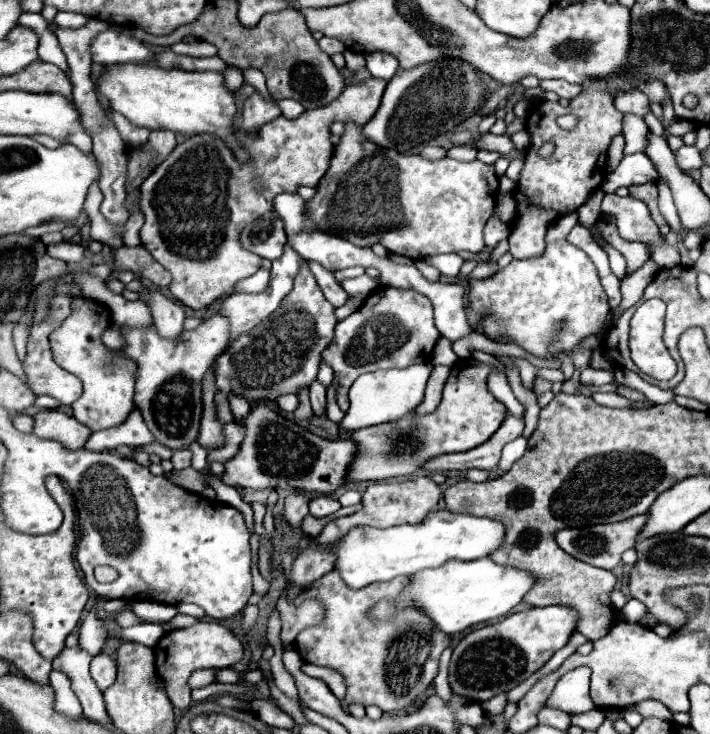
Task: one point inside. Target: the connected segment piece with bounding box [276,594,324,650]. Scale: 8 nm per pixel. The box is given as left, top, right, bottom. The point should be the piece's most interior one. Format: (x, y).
(311, 612)

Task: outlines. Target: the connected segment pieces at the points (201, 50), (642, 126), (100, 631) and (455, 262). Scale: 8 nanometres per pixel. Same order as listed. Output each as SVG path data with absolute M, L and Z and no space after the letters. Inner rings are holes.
M192 40L192 42L178 42L172 46L174 52L178 54L186 54L186 56L194 56L194 58L202 58L202 56L216 56L216 46L214 44L206 44L204 40Z
M624 114L624 138L626 138L626 148L624 154L632 154L632 152L644 152L644 148L648 146L648 126L640 116L634 114Z
M90 612L82 620L78 634L80 634L78 646L84 648L84 652L88 652L90 656L98 656L104 650L106 638L108 638L108 630L106 630L106 622L100 620L96 616L96 612Z
M440 254L440 256L432 256L426 260L428 264L432 264L434 268L438 268L444 276L458 276L464 258L460 258L458 254Z

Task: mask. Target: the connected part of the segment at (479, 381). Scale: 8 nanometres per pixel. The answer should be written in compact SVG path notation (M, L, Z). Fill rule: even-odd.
M474 358L458 362L462 364L458 364L456 370L450 374L444 386L442 402L432 414L428 416L408 414L396 422L362 428L352 434L352 440L358 444L358 454L348 474L350 482L384 480L384 478L412 474L420 470L422 464L430 458L450 452L472 450L484 444L500 428L500 424L506 418L506 406L498 402L488 390L488 376L492 372L492 366L484 362L472 366L464 364L464 362L476 362Z

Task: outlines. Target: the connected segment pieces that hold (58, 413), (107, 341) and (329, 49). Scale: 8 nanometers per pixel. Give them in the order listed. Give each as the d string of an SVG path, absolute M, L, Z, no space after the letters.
M40 410L34 416L32 434L46 440L56 440L62 446L76 450L84 446L84 440L88 440L92 432L84 424L80 424L74 416L68 416L62 410Z
M112 324L110 328L106 328L104 334L102 334L102 342L110 350L120 350L124 346L124 338L120 334L120 328L116 328L116 324Z
M324 36L322 40L318 40L318 44L320 44L320 48L322 48L328 56L334 56L334 54L346 50L344 44L340 44L340 40L336 40L336 38L328 38L328 36Z

